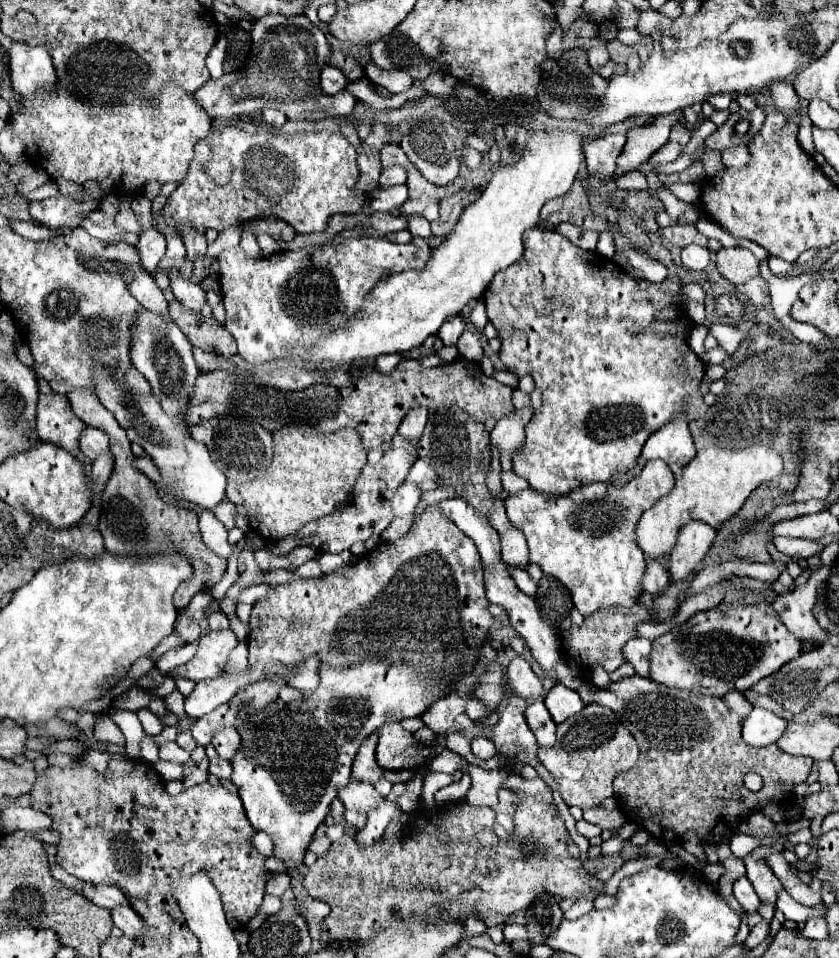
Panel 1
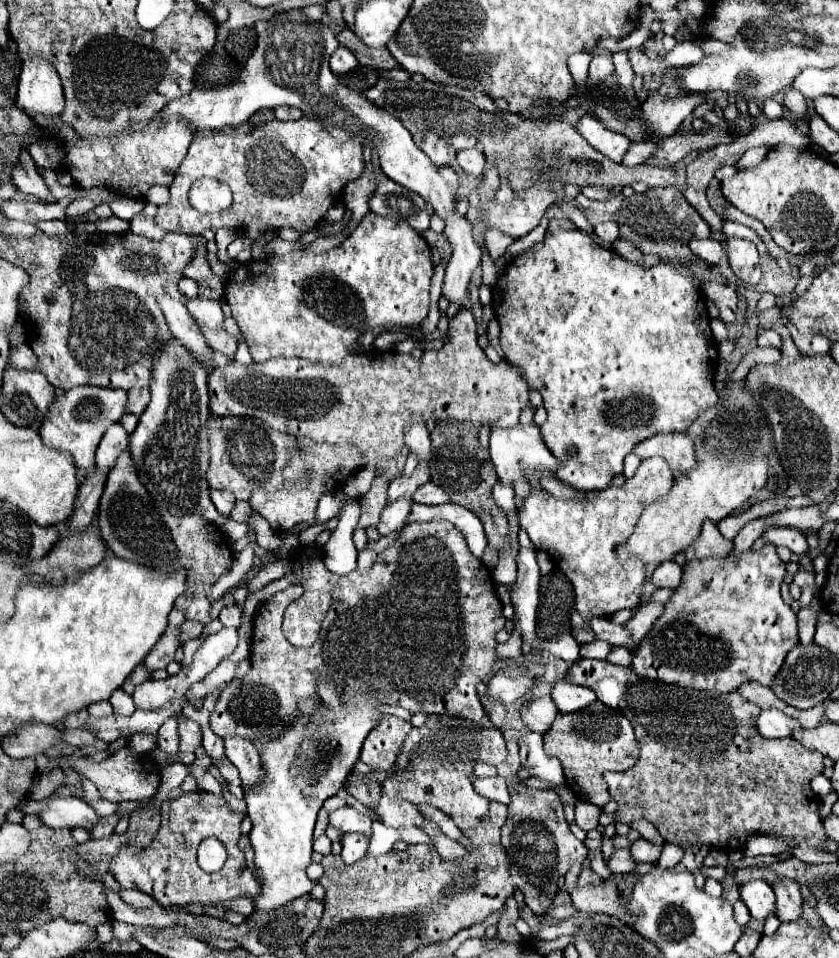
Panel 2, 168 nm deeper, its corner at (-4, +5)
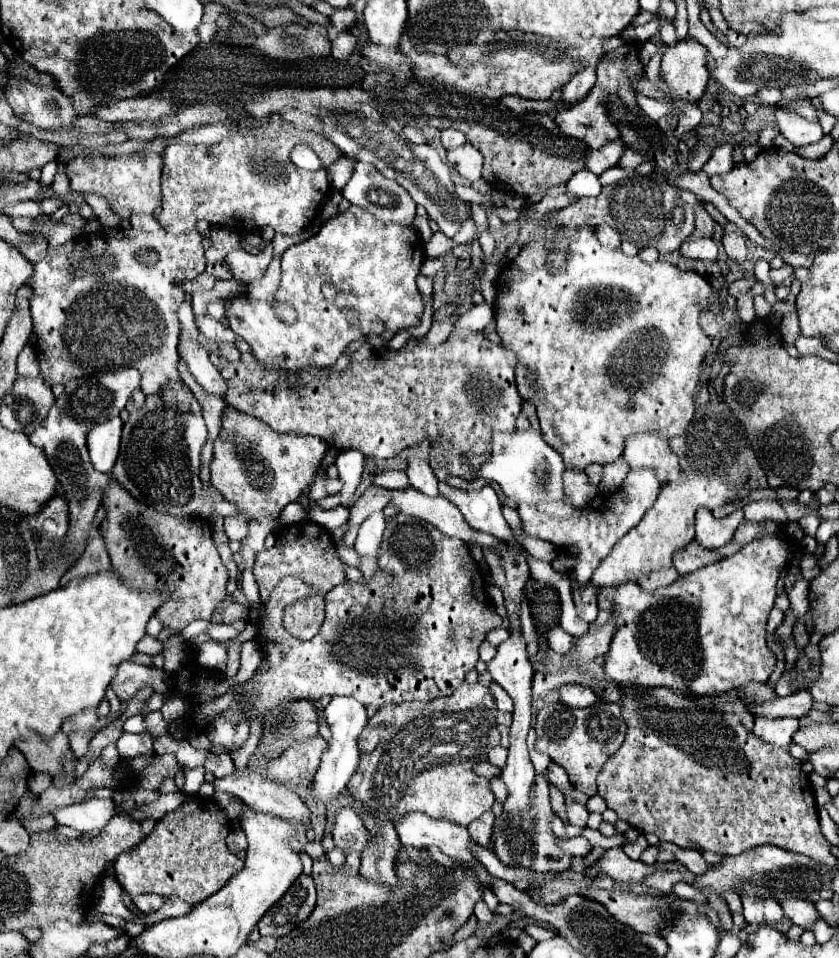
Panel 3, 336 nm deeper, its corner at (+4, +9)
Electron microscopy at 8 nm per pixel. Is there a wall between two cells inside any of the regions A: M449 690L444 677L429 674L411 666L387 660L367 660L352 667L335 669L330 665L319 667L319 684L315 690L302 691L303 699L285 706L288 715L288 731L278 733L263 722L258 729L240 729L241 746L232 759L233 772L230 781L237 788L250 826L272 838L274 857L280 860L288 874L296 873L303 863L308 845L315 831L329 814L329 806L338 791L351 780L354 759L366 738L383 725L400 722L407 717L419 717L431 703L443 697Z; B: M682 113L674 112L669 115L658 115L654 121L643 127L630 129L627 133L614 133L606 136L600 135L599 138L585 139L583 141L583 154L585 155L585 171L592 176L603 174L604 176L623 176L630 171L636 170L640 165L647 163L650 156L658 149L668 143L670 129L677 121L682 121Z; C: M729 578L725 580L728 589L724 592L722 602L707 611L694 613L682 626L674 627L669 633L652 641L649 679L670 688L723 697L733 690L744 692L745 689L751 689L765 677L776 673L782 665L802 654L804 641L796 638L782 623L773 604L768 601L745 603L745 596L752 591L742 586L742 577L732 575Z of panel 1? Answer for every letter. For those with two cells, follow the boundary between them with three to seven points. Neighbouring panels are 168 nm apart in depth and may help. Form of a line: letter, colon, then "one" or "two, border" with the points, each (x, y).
A: one
B: two, border (627, 133), (622, 150), (616, 159), (615, 175)
C: one

